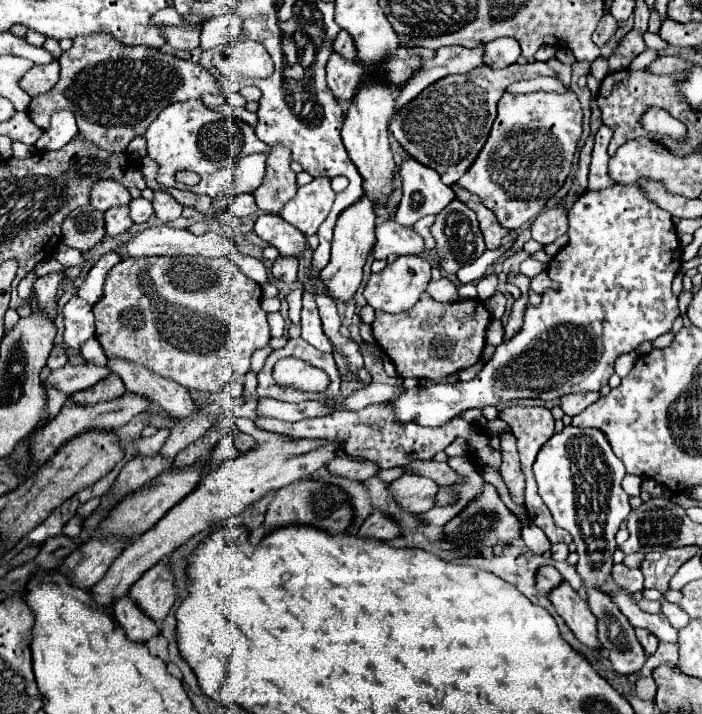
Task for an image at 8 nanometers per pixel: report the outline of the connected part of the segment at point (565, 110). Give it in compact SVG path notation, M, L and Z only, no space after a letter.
M571 89L565 93L505 93L499 101L491 135L471 171L459 179L459 185L479 195L483 205L495 213L501 227L515 231L527 225L545 209L545 203L561 189L569 175L581 139L581 119L581 103Z

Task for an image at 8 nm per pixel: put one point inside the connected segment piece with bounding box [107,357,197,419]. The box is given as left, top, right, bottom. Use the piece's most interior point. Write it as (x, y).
(170, 396)

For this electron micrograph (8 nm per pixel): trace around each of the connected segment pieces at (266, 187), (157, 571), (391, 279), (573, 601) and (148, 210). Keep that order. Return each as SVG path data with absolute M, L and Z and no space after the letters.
M275 143L269 147L263 183L253 191L255 203L261 211L279 213L283 203L295 197L297 183L295 183L295 173L289 167L291 161L293 157L289 147L281 143Z
M165 563L153 565L149 571L141 575L139 581L131 585L127 597L153 621L163 619L177 597L177 589L173 585L173 575L169 575L169 567Z
M403 255L403 257L397 257L393 263L387 263L387 267L381 273L371 273L371 277L365 285L363 297L365 297L367 305L371 305L373 309L381 309L387 313L401 313L419 301L419 297L427 289L429 281L431 281L429 261L423 257L417 257L417 255Z
M563 581L557 591L549 595L551 603L555 605L557 613L563 617L567 627L573 631L573 635L585 643L591 649L599 649L597 639L597 619L589 609L589 603L585 597L581 597L567 581Z
M143 197L133 199L129 207L131 207L131 219L133 219L135 223L145 223L145 221L149 221L149 217L153 215L153 205L151 205L151 201L147 201L147 199L143 199Z

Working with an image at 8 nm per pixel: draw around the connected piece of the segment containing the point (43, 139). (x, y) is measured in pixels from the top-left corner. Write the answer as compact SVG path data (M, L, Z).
M55 111L51 115L51 125L43 131L39 141L35 143L37 151L57 151L67 145L77 135L75 117L71 111Z

